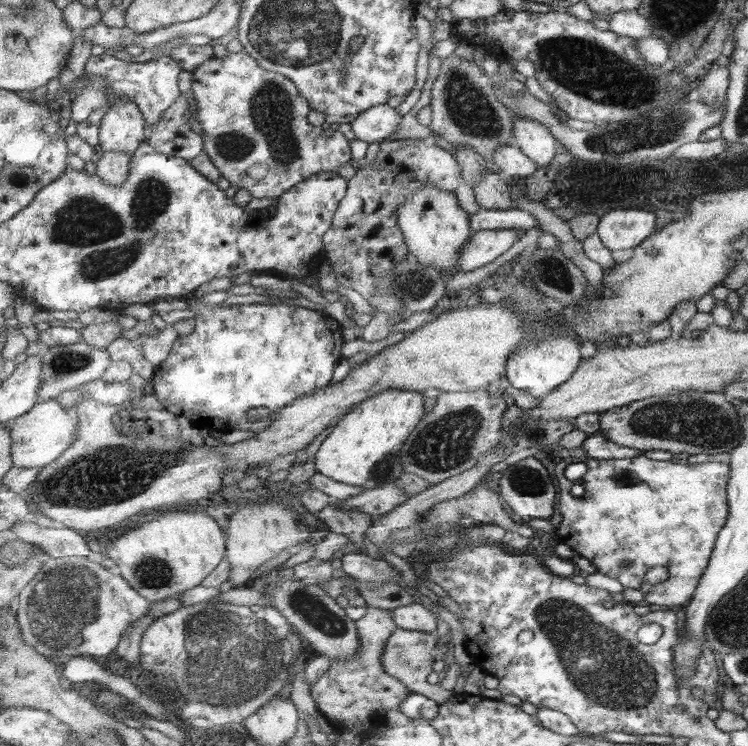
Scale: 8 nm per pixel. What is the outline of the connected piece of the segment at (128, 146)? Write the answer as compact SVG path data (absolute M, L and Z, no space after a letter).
M119 99L104 109L100 122L99 152L135 151L145 142L147 121L139 105L131 99Z

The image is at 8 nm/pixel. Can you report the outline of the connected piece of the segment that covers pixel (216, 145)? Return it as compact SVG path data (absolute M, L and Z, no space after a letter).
M247 51L230 52L227 57L223 58L213 57L199 65L199 67L192 72L192 76L194 79L192 82L192 92L189 97L195 102L195 110L193 110L193 112L187 111L187 118L191 118L191 116L198 118L204 129L201 135L204 138L204 152L209 154L211 160L213 160L217 168L222 172L222 176L228 178L234 188L248 190L255 198L278 199L283 196L283 194L287 194L294 186L299 185L300 182L307 180L307 178L318 175L323 171L338 171L341 166L345 166L345 164L349 164L350 160L353 160L351 148L349 148L350 140L347 140L347 136L345 136L341 130L334 129L333 127L325 129L309 124L307 116L309 116L309 112L311 112L311 105L309 105L308 98L301 95L298 86L289 80L289 78L285 77L285 75L261 66L260 63L257 62L257 59L253 58L253 55L250 55Z

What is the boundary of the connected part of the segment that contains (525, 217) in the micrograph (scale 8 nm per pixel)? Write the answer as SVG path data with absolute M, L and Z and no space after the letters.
M481 208L471 215L471 226L474 232L481 230L529 230L541 229L541 222L533 214L518 208L511 210L489 210Z

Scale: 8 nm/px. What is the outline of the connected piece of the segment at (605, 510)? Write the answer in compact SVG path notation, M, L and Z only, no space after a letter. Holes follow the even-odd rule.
M571 456L571 458L565 458L563 462L557 464L557 476L559 476L559 486L561 490L558 496L558 509L562 516L562 521L559 527L555 529L557 533L557 541L569 545L577 554L587 558L595 567L597 571L601 574L605 574L611 578L615 578L620 582L620 584L625 588L634 588L640 590L645 596L646 604L658 604L659 606L665 606L667 608L672 608L673 606L681 606L685 602L690 602L693 598L693 594L697 590L699 583L705 570L709 566L711 560L711 554L713 554L713 548L715 548L715 542L717 542L717 536L719 532L723 530L723 526L728 521L730 507L728 504L728 482L731 476L731 466L730 463L726 462L708 462L708 463L692 463L692 464L676 464L671 461L663 460L651 460L647 456L637 456L633 458L622 458L622 459L602 459L602 458L591 458L589 456ZM573 462L585 462L589 466L589 471L587 471L580 479L568 480L565 478L565 468ZM573 484L581 484L586 492L584 497L575 498L571 496L569 488ZM629 560L633 562L633 566L627 570L627 568L621 568L625 566L623 562ZM655 566L669 566L669 580L661 582L661 584L651 584L645 580L645 575L647 575L647 570L649 568L655 568Z

